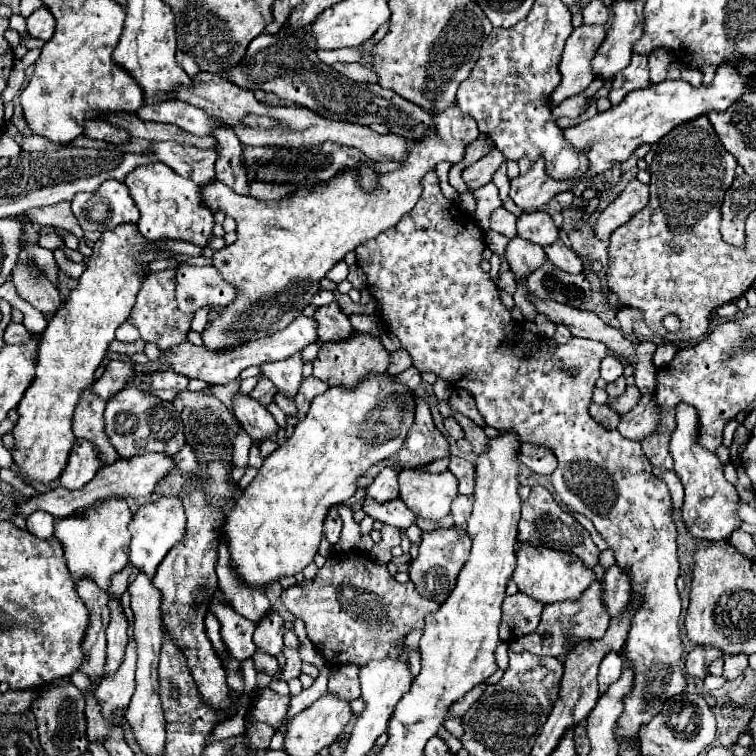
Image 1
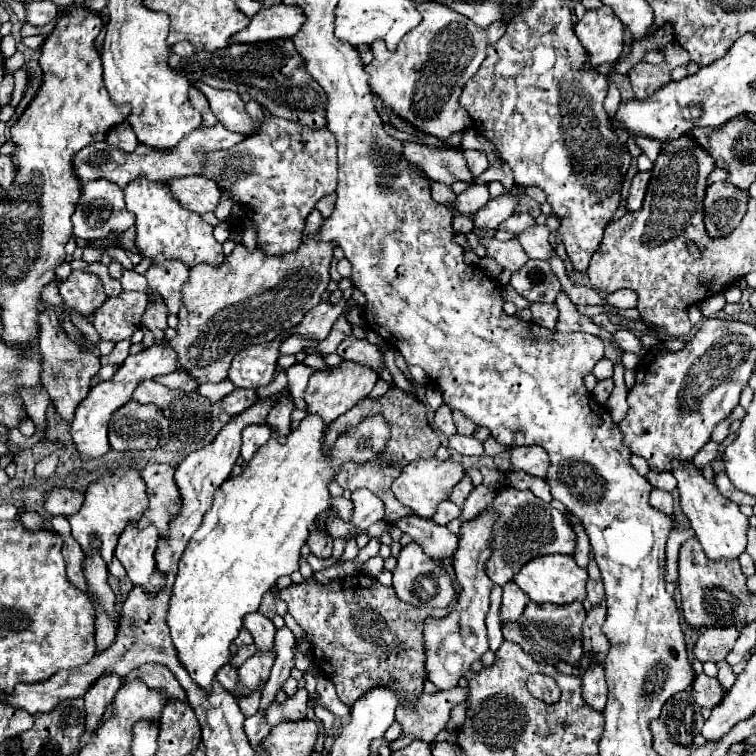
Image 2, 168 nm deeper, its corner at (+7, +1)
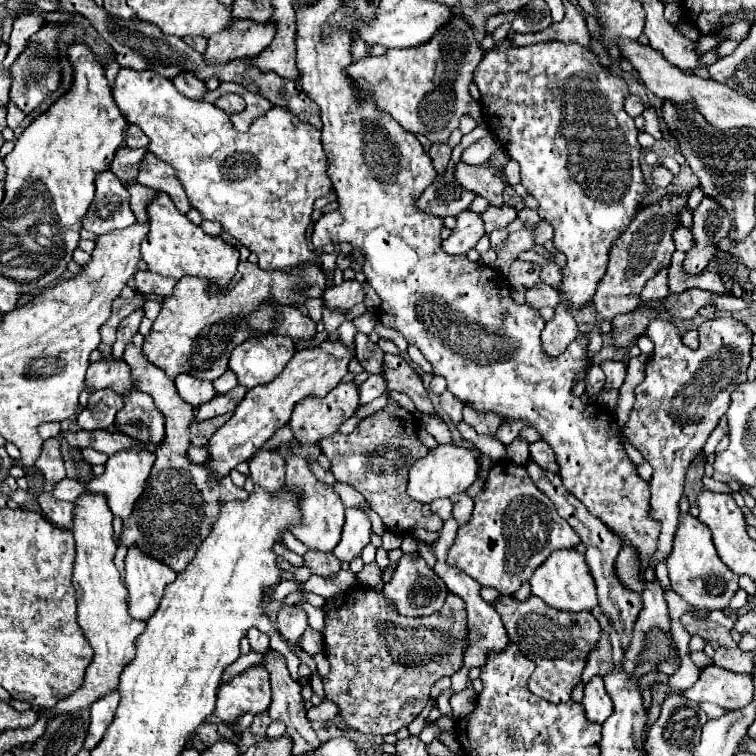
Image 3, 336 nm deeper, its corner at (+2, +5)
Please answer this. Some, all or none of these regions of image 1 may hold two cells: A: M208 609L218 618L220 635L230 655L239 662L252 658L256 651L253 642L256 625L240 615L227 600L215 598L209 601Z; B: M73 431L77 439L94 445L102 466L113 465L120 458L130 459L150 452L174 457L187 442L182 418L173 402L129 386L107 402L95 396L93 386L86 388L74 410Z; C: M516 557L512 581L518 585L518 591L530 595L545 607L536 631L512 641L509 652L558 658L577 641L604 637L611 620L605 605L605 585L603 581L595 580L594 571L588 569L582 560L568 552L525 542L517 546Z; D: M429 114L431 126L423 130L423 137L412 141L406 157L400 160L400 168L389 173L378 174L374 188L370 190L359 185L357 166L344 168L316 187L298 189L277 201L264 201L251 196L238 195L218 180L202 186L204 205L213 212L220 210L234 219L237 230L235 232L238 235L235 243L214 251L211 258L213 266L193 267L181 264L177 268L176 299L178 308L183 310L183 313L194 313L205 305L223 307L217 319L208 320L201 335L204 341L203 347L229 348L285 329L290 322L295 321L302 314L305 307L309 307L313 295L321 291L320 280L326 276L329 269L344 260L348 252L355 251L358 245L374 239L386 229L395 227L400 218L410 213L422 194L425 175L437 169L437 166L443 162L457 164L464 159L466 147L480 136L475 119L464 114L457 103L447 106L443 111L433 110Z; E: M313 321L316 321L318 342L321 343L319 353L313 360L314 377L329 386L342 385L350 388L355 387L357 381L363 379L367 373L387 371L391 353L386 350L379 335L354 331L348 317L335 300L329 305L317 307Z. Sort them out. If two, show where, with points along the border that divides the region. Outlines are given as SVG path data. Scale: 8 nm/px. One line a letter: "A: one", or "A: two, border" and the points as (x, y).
A: one
B: two, border (107, 402), (103, 411), (104, 429), (113, 449), (121, 457)
C: two, border (594, 579), (577, 598), (556, 601), (545, 605)
D: two, border (212, 266), (238, 292), (234, 300), (223, 308)
E: two, border (353, 331), (345, 338), (321, 343)

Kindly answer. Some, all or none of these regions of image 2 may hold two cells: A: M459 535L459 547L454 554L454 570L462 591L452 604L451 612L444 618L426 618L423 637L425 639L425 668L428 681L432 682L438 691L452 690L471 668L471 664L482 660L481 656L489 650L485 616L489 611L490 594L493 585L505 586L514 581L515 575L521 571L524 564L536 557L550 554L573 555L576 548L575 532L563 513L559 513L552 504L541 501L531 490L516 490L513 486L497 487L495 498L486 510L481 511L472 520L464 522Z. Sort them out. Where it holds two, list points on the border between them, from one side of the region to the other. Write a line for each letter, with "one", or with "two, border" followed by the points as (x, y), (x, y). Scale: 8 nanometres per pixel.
A: two, border (485, 510), (496, 515), (490, 531), (491, 550), (483, 563), (486, 576), (494, 584)

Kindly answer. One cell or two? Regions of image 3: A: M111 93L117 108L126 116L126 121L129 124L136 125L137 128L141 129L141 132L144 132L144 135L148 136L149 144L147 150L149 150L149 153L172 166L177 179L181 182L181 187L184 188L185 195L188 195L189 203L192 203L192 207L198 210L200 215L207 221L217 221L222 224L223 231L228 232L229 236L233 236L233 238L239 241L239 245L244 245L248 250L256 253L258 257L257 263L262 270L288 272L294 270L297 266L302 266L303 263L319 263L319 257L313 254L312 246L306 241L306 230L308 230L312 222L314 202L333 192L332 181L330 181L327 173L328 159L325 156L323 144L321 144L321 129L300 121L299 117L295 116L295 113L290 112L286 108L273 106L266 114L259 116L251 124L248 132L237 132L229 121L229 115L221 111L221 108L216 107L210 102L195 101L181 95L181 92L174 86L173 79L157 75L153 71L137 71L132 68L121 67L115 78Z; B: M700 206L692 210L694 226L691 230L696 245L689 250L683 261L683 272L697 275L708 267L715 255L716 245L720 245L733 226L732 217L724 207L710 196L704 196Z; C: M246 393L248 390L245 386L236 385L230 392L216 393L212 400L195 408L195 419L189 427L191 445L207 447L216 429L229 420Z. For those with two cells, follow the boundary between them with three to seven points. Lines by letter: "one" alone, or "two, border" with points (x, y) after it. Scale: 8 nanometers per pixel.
A: one
B: one
C: two, border (230, 413), (226, 412), (207, 419), (195, 419)

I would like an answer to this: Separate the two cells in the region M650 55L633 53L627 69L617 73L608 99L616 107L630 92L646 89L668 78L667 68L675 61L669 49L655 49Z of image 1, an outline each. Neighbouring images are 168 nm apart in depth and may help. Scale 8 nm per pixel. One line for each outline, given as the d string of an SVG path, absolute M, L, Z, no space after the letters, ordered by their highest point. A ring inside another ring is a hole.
M655 49L650 55L647 55L649 60L651 84L659 83L668 78L667 68L675 61L673 52L669 49Z
M633 53L627 69L617 73L608 99L616 107L630 92L650 86L649 60L646 54Z

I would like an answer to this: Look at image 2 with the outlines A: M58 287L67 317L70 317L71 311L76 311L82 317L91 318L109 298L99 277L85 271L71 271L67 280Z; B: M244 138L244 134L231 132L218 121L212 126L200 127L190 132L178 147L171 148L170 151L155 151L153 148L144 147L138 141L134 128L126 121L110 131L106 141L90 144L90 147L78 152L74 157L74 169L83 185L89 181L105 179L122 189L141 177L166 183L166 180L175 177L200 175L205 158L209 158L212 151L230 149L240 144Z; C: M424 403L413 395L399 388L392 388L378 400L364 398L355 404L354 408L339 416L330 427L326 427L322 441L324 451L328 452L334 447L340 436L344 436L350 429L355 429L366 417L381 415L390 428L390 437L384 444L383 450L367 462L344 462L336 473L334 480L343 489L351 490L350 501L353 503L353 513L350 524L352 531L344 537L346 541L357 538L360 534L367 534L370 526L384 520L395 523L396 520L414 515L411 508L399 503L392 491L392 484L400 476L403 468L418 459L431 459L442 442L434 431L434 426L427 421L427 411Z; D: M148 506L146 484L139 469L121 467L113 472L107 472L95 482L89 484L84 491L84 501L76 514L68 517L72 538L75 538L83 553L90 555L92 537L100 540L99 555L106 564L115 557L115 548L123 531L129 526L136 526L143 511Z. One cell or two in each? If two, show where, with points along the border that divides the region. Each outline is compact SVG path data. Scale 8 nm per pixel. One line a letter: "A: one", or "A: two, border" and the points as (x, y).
A: one
B: two, border (105, 141), (123, 151), (131, 151), (139, 142)
C: two, border (352, 492), (355, 489), (364, 487), (374, 493), (382, 501), (383, 519)
D: one

